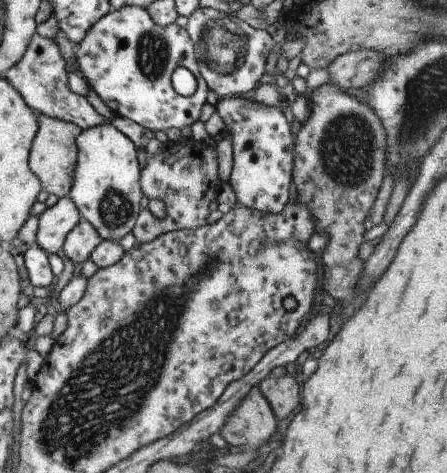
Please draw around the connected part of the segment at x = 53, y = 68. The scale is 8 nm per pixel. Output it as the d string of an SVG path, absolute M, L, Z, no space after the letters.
M38 33L32 35L26 52L18 63L13 64L6 72L9 83L24 97L26 104L37 114L58 118L78 125L81 129L92 128L105 119L90 105L85 96L78 95L68 85L67 64L60 53L60 47L54 39L42 37Z

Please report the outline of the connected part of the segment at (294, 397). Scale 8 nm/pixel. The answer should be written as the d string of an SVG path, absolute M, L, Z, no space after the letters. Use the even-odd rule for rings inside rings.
M284 374L280 378L276 376L268 376L260 382L260 390L266 396L266 400L270 402L276 418L286 418L292 414L292 410L298 406L298 396L300 396L300 386L298 382Z

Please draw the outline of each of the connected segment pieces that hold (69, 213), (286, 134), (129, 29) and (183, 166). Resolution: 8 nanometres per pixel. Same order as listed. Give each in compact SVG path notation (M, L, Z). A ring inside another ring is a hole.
M68 197L58 199L39 216L36 243L47 253L56 253L65 243L67 234L82 220L79 208Z
M243 97L221 98L215 106L231 137L233 167L229 183L238 204L264 214L281 213L293 200L291 174L295 141L289 114L279 107Z
M128 5L118 10L111 10L106 16L96 21L84 35L84 38L75 46L76 60L79 73L82 72L87 84L102 99L102 102L115 112L119 117L124 117L140 124L145 129L170 130L170 128L188 128L200 118L200 110L207 102L208 85L200 74L199 66L196 64L195 48L189 37L186 27L177 23L162 26L150 16L147 8L136 5ZM184 66L194 74L197 80L197 88L189 97L184 97L172 87L172 72Z
M190 139L180 146L167 147L164 142L163 152L150 155L146 167L141 171L140 184L143 194L151 198L159 198L166 205L166 218L156 220L148 208L138 213L132 234L135 240L142 243L153 241L170 231L184 231L205 227L210 214L210 202L217 198L222 180L218 176L218 160L216 144L194 142Z

